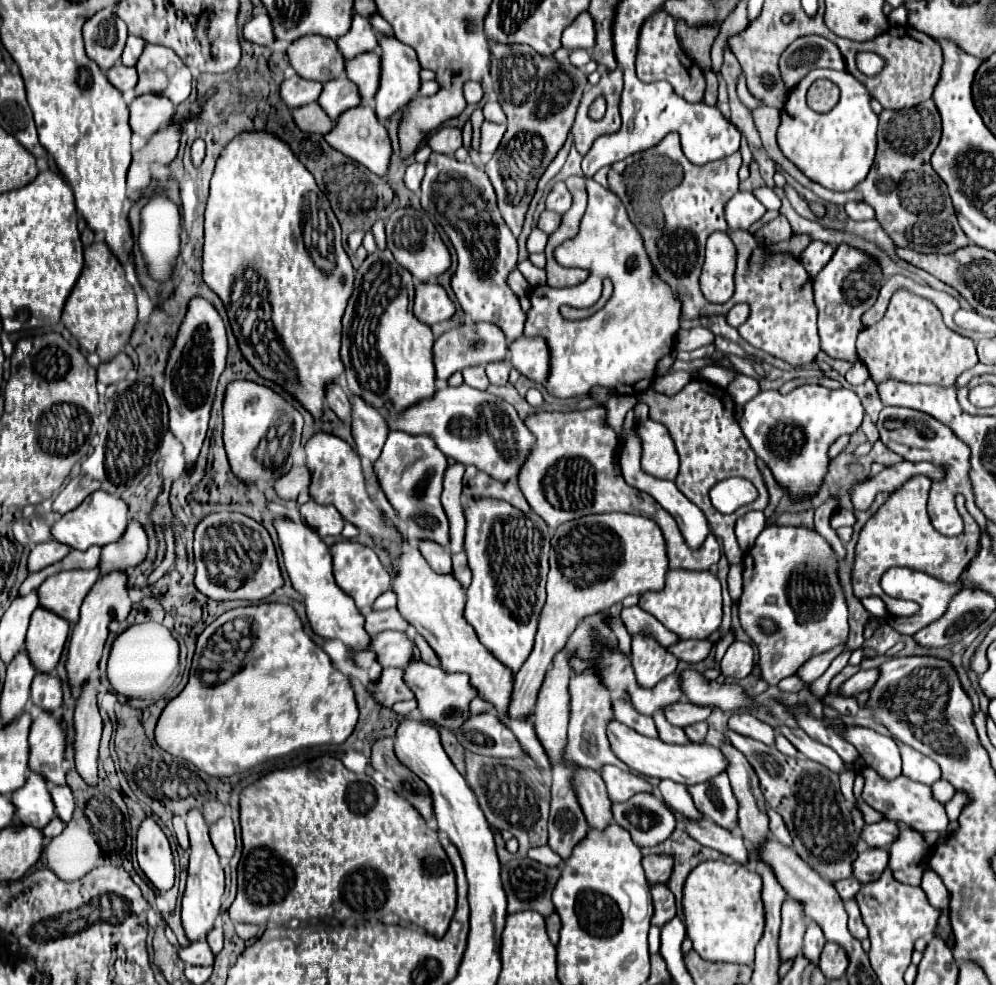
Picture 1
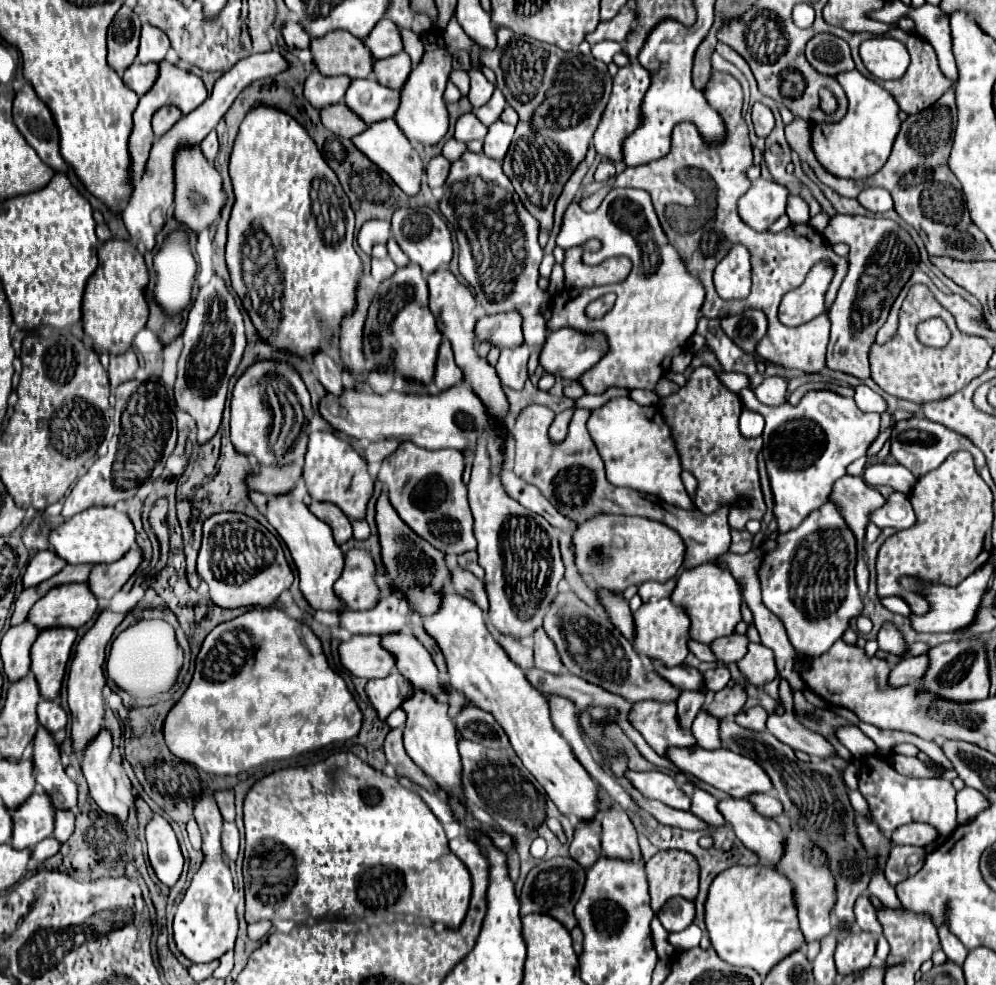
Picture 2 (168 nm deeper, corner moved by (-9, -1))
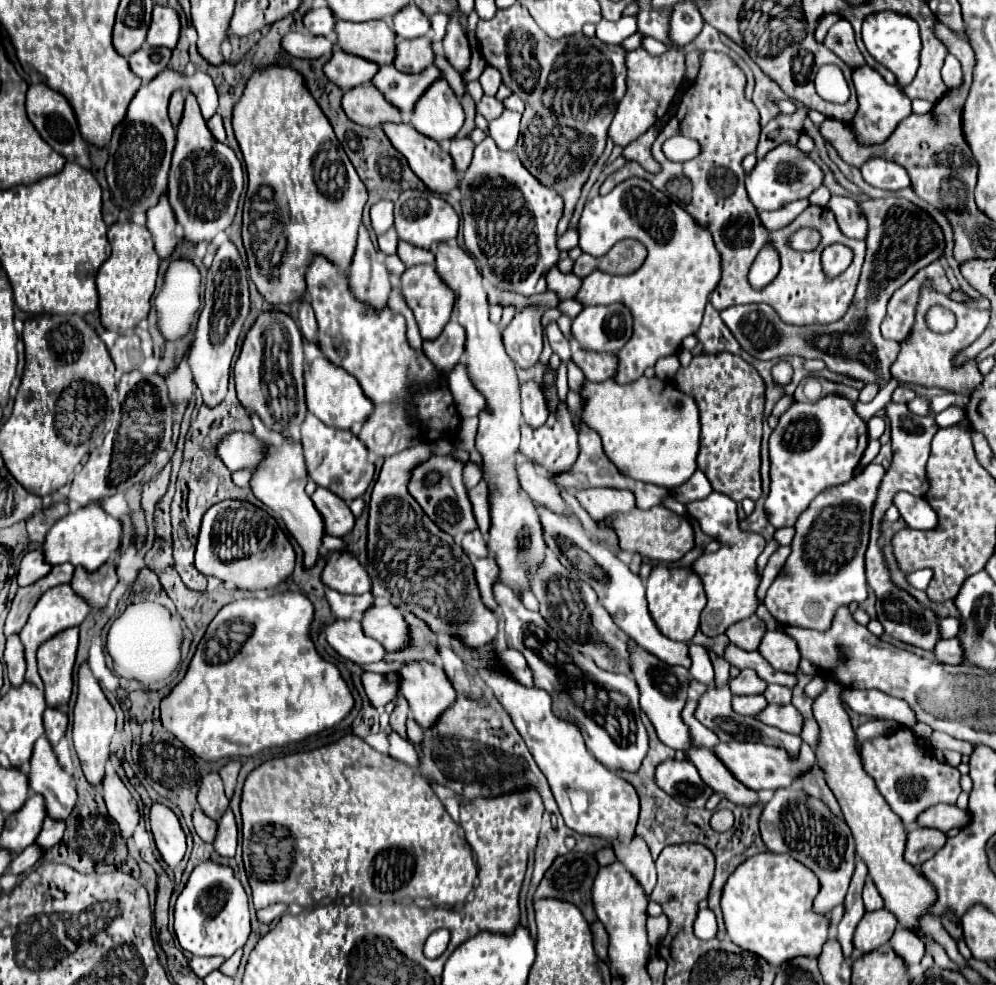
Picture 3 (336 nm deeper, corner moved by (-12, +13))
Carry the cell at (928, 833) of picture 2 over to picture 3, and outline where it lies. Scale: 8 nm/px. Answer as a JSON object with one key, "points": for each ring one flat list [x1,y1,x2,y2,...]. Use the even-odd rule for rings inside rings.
{"points":[[937,804,917,818,919,826,941,828,943,832,951,828,963,828,969,824,969,812,957,808,955,804]]}

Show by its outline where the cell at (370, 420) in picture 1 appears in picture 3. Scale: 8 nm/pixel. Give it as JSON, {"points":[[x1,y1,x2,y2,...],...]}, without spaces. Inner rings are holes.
{"points":[[363,224,359,226,357,248,351,264,351,288,359,300,365,300,375,308,385,306,391,292,389,272,385,264,381,264,381,258,377,258,377,250]]}

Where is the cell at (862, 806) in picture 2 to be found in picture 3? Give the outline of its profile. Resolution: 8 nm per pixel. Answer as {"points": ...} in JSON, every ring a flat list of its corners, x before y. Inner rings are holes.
{"points":[[811,718,811,720,805,720,803,722,803,730,801,730,801,740,807,742,811,748,817,748,817,738,819,738,819,726,817,722]]}

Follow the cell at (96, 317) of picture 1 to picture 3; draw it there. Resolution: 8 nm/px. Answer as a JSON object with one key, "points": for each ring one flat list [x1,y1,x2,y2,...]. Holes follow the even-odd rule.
{"points":[[115,222,109,228,109,242,113,252,97,274,99,312,101,312,101,322,107,330,125,334,133,330,137,322,141,322,149,314,151,296,157,280,159,256,153,248,153,238,147,226,139,226,133,222]]}

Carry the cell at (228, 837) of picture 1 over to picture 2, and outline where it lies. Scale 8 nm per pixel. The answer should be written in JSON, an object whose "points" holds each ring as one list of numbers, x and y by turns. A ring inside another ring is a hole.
{"points":[[224,822,224,830,222,830,222,850,224,854,234,862,238,856,238,846,240,846,240,834,236,824]]}

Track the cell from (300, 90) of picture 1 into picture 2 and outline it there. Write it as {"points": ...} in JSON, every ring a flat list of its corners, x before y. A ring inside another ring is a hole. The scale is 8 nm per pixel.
{"points":[[312,70,312,74,304,82,304,98,314,108,336,104,344,98,348,84,350,84,350,78,346,78,346,76,328,78,328,76,322,76,316,70]]}

